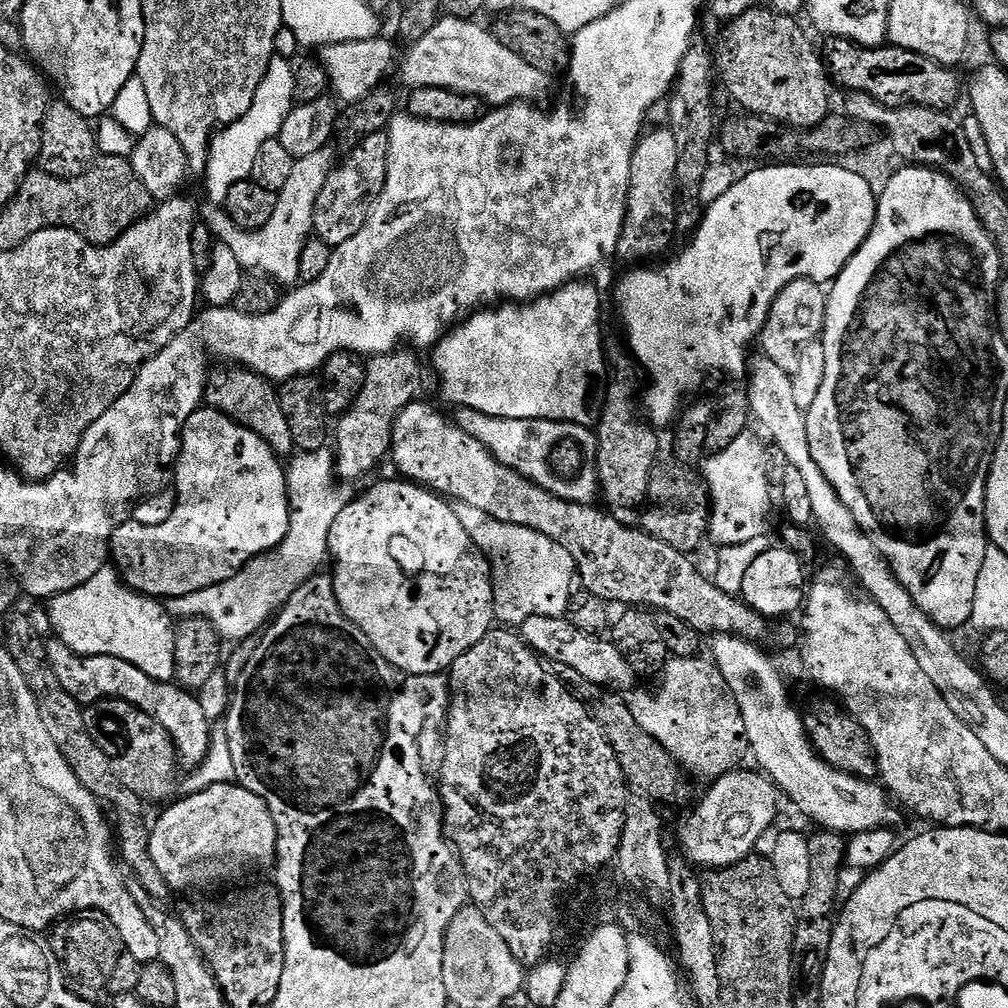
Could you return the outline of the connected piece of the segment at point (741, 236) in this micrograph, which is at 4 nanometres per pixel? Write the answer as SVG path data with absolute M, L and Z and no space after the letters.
M772 162L767 166L756 166L753 172L748 172L739 177L737 179L736 184L734 186L730 186L730 190L726 190L726 194L722 194L722 198L718 198L718 202L714 202L713 204L707 205L703 209L702 215L700 217L700 225L696 228L696 231L691 233L688 245L685 246L684 249L681 250L680 253L677 254L673 260L665 259L663 263L664 265L661 268L652 268L656 266L632 266L627 269L628 273L625 274L624 277L621 278L620 281L616 284L616 308L620 311L620 320L624 323L624 332L628 335L628 348L627 351L630 353L633 360L636 361L637 365L642 369L643 375L644 372L649 376L652 381L648 384L648 393L644 396L644 404L642 400L642 408L646 413L647 419L651 421L653 425L657 429L663 430L664 427L671 425L673 421L679 417L682 409L685 407L686 401L689 399L688 392L696 392L700 387L704 384L704 375L707 372L725 372L728 376L740 376L743 377L745 375L746 369L750 363L750 353L753 351L751 348L754 348L754 345L757 343L759 334L761 330L764 328L764 323L766 322L766 318L770 314L770 306L774 302L774 298L778 298L778 294L782 294L782 290L786 287L790 282L794 282L795 280L815 280L817 282L831 282L836 279L836 275L840 273L846 267L846 265L850 262L850 258L854 258L854 254L857 250L862 246L862 242L866 242L866 238L871 234L872 227L874 226L874 222L876 221L876 201L878 199L878 192L875 187L872 185L871 179L866 175L863 176L860 172L855 172L852 168L843 168L843 163L840 162Z

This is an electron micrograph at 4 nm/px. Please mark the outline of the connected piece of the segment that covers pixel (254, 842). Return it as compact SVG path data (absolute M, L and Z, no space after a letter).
M239 784L211 786L193 796L169 803L160 817L151 825L150 858L166 878L169 889L184 892L187 888L208 888L211 884L224 884L236 880L255 868L273 867L276 859L276 823L262 798Z

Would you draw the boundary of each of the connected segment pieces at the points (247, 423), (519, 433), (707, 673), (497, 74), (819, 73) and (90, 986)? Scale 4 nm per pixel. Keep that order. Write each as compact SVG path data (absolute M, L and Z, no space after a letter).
M232 366L227 370L229 372L213 371L209 375L208 389L204 392L204 404L258 434L258 438L270 445L277 456L291 457L296 443L294 438L290 438L290 425L286 423L286 414L282 414L277 385L257 372L250 371L249 368Z
M456 408L454 419L459 428L466 430L466 434L478 438L478 442L482 442L482 446L486 446L486 450L490 450L490 454L494 454L494 458L498 458L498 462L502 462L502 466L510 466L510 470L530 478L530 482L542 486L542 490L550 490L550 494L554 494L558 498L579 504L592 504L595 496L597 499L600 492L600 476L596 473L596 466L586 468L586 484L566 486L566 484L552 480L552 476L546 468L546 460L544 460L554 440L558 440L562 436L574 436L574 434L580 434L580 440L586 444L586 454L596 456L596 434L591 427L561 420L494 418L482 414L477 408Z
M708 658L700 659L669 659L663 665L667 671L664 686L655 690L651 687L637 687L631 693L633 696L630 696L630 703L634 718L638 718L638 726L642 726L646 734L653 736L678 761L689 777L696 779L697 776L700 780L711 782L727 772L737 771L743 765L740 763L743 762L744 756L746 760L749 755L750 749L746 738L746 722L742 722L742 710L738 710L738 702L729 692L715 663Z
M440 18L420 41L409 43L400 60L400 80L405 89L449 88L467 96L478 96L488 106L517 102L540 102L548 92L549 73L534 70L514 50L506 50L487 27L476 20Z
M751 8L731 21L724 32L720 49L715 49L715 67L718 76L724 79L724 88L741 104L745 113L764 116L787 128L813 128L830 115L828 108L828 84L830 77L825 61L818 48L808 41L806 33L800 29L801 21L795 16L786 16L772 8Z
M91 911L65 918L51 929L50 939L68 987L83 1000L100 1006L113 996L135 993L142 965L130 954L126 942L122 942L122 934L118 934L118 926L104 912Z

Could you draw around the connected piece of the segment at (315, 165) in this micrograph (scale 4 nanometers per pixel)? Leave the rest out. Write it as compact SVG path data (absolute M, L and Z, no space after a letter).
M329 146L322 150L314 150L314 154L306 154L306 158L296 160L294 170L290 170L290 179L277 195L274 218L270 218L266 226L257 228L254 232L246 232L239 228L223 207L211 202L205 203L205 208L203 205L203 223L207 224L219 243L234 250L234 255L245 270L259 270L263 275L271 276L281 286L292 286L300 280L302 246L313 235L318 194L322 194L322 186L326 186L328 175L338 163L338 155L336 156L334 148Z

